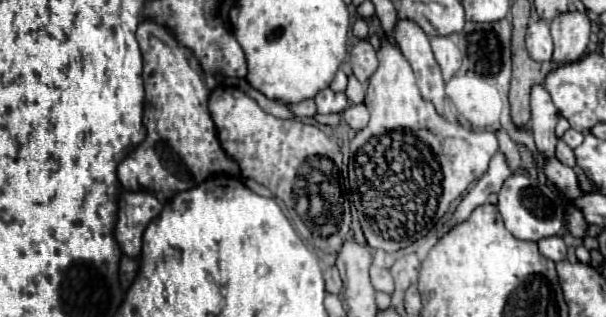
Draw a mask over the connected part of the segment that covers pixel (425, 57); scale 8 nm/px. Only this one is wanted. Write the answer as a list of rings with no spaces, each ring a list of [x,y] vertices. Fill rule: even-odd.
[[[398,21],[394,39],[416,73],[422,97],[444,111],[444,79],[426,33],[414,21]]]

